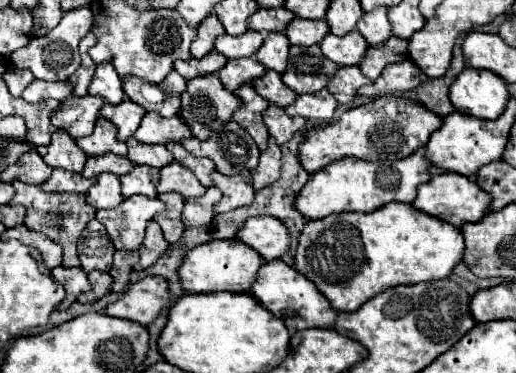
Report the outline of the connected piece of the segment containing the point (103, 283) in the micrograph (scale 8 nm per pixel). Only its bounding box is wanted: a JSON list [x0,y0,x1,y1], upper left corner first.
[77,272,113,304]

